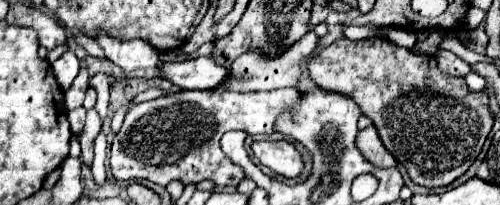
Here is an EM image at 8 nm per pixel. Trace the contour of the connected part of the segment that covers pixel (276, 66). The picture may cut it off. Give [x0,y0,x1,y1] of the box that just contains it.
[218,32,318,92]

